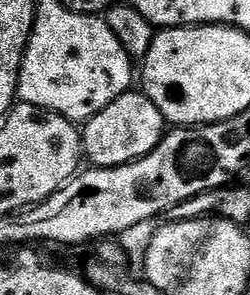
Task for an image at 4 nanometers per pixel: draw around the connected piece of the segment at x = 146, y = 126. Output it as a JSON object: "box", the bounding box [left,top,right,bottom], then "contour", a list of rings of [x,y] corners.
{"box":[81,90,168,168],"contour":[[[131,90],[116,98],[112,106],[104,106],[100,114],[85,121],[81,129],[82,150],[85,159],[96,168],[115,168],[131,164],[156,150],[168,131],[168,121],[156,105],[141,90]]]}

